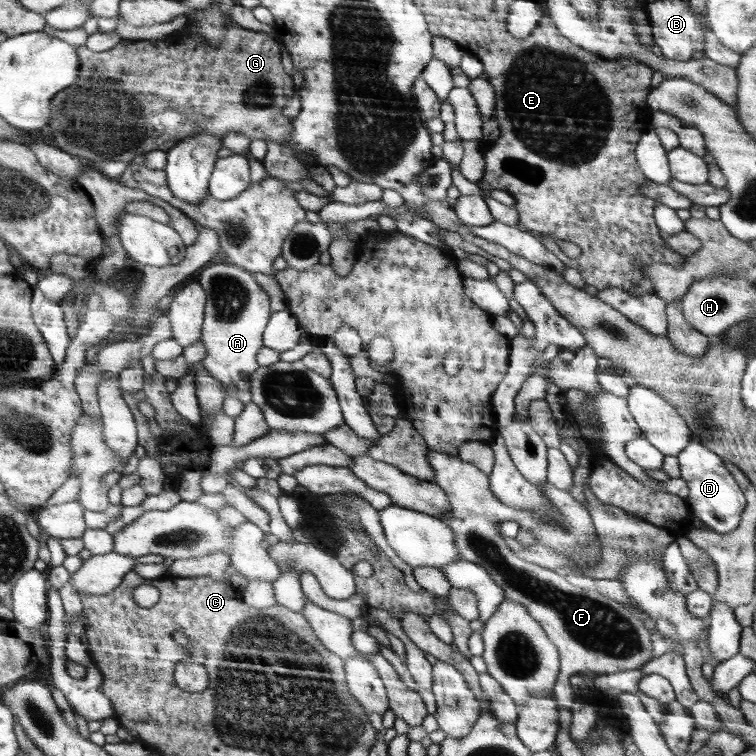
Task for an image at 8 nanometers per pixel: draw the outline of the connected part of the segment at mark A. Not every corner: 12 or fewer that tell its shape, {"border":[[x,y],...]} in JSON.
{"border":[[206,266],[204,368],[245,406],[268,294],[247,269]]}

